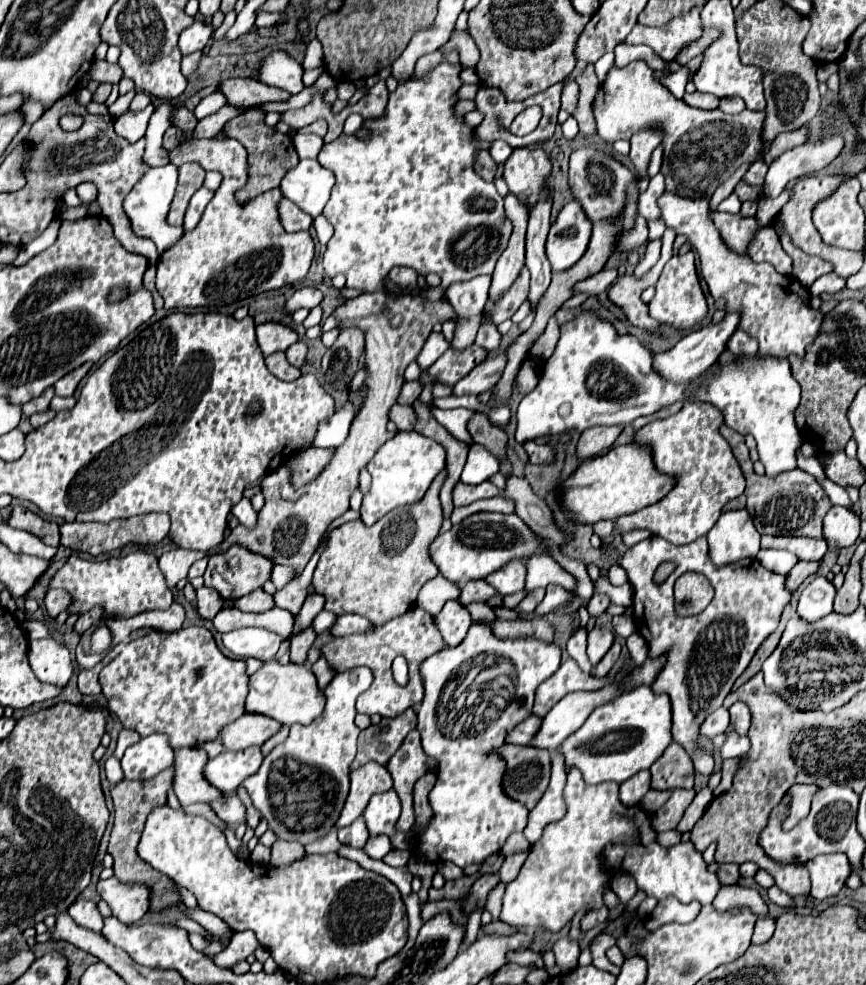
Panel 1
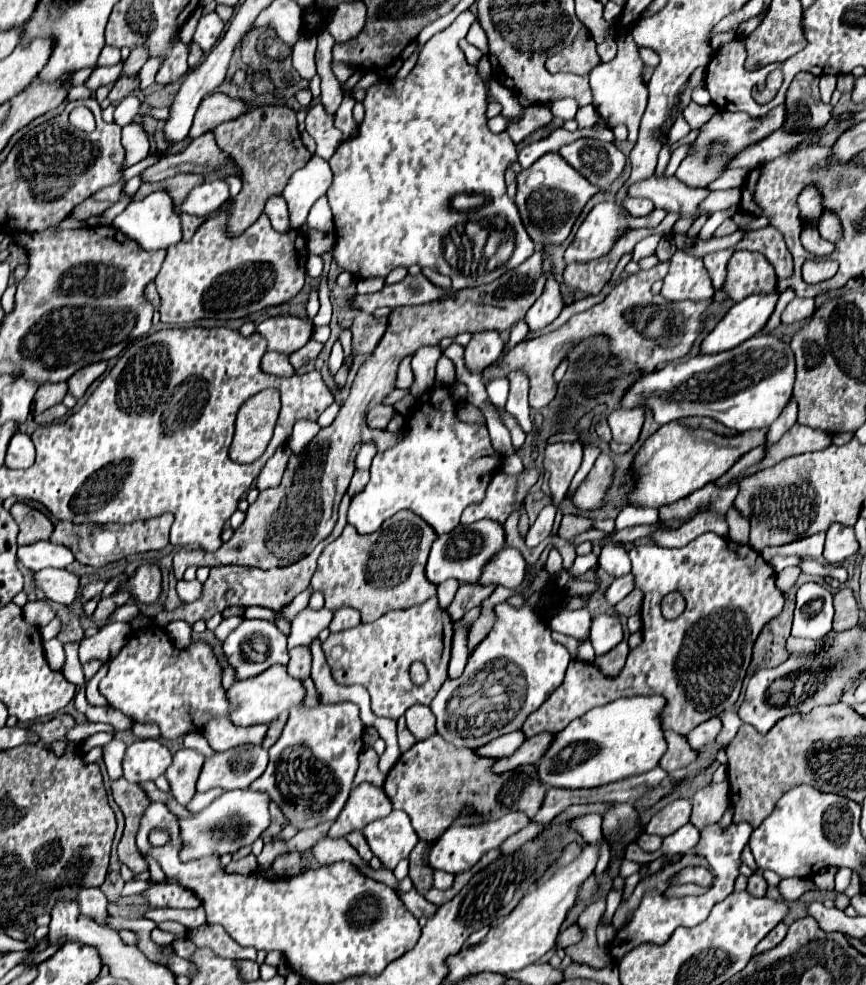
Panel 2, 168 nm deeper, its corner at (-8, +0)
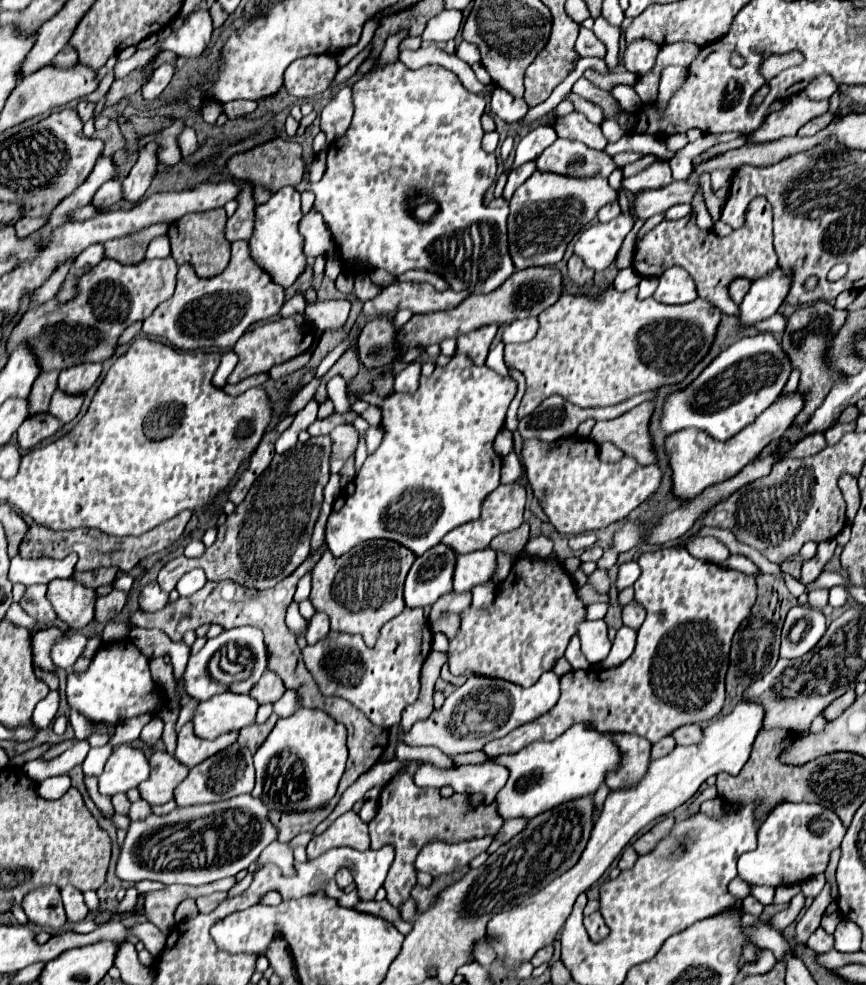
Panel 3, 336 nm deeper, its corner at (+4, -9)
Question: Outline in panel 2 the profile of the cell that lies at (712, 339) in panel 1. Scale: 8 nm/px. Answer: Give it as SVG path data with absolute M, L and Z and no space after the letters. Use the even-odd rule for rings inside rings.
M778 293L752 295L734 307L718 321L718 325L706 335L700 345L700 355L716 355L738 347L746 339L754 337L772 315L778 301Z

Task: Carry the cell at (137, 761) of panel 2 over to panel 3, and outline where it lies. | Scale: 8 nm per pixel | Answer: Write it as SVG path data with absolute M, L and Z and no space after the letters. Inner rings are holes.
M122 744L114 748L104 766L104 772L98 776L98 788L102 794L114 796L118 792L136 788L148 778L148 774L150 766L144 752L130 744Z

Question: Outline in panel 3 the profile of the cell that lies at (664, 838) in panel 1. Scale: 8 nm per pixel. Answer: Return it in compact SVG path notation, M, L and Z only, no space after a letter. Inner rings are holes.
M628 846L625 848L622 852L620 861L619 861L619 869L625 870L630 869L634 865L634 861L636 861L639 858L639 855L636 854L636 852L633 852L633 849L631 846Z

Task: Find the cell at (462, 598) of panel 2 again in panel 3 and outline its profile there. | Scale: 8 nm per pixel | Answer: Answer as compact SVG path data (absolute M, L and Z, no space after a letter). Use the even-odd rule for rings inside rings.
M448 592L448 594L444 594L444 596L440 596L440 598L432 604L430 620L436 620L436 618L446 616L446 614L450 614L450 612L460 614L462 610L466 610L466 608L470 606L470 600L472 600L472 594L470 594L470 592L464 592L464 594Z

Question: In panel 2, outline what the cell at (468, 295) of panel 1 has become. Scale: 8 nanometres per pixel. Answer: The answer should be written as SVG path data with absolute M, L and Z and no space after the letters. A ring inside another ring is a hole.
M370 277L370 279L362 279L356 283L356 291L358 293L374 293L378 289L384 287L384 279L382 277Z

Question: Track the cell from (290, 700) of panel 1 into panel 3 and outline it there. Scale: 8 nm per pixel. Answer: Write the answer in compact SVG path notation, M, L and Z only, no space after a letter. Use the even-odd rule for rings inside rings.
M224 692L206 702L200 702L192 714L192 726L200 738L216 738L230 730L240 730L254 724L258 702L248 694Z

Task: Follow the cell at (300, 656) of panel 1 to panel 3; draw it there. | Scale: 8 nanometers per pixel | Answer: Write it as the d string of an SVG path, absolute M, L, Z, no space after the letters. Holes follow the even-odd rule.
M264 672L264 676L252 686L250 696L262 706L268 702L276 702L286 692L282 680L274 672Z

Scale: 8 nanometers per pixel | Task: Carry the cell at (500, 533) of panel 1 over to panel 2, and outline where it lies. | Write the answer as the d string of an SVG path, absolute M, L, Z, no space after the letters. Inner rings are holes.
M482 519L480 523L458 525L456 529L440 535L434 541L426 565L426 577L436 585L452 577L462 583L476 583L484 571L484 563L488 563L488 559L492 559L492 555L496 555L496 551L502 551L504 547L506 547L506 531L504 525L500 523Z

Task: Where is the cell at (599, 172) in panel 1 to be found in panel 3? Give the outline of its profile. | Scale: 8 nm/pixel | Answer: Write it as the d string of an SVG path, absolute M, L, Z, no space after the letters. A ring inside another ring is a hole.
M558 138L536 158L536 168L540 172L558 172L566 176L610 176L616 164L600 150Z

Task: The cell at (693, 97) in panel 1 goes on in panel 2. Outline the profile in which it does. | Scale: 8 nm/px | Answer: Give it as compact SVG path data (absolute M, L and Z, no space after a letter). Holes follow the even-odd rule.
M690 103L686 109L684 109L684 119L688 121L688 125L692 129L698 129L700 125L704 125L706 121L712 119L712 115L718 111L718 107L714 103L708 103L708 105L698 105L698 103Z

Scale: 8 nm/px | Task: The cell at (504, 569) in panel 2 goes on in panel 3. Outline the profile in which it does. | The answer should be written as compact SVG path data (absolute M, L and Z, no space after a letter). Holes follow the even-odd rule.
M492 548L468 552L456 558L454 572L454 590L468 592L472 586L484 584L492 578L496 568L496 552Z

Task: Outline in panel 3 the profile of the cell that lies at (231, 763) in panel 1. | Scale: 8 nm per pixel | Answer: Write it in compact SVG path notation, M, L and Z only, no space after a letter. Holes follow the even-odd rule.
M232 744L218 754L206 758L202 764L194 766L186 780L176 786L174 800L178 806L190 806L190 804L208 804L208 802L220 802L228 800L240 794L248 794L254 788L254 764L252 764L252 752L248 748L242 748L240 744Z

